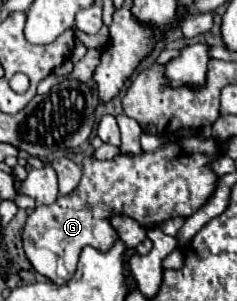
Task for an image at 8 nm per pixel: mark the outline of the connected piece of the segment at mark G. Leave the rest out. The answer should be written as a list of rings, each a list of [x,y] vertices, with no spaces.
[[[189,135],[169,141],[153,153],[121,153],[111,161],[85,157],[77,193],[59,197],[51,205],[39,205],[27,217],[23,229],[23,249],[27,259],[37,273],[61,285],[73,277],[83,247],[91,245],[99,251],[107,251],[117,241],[117,233],[109,223],[113,213],[135,217],[145,229],[161,225],[171,217],[193,215],[207,203],[217,187],[219,177],[209,165],[221,155],[221,141]]]

